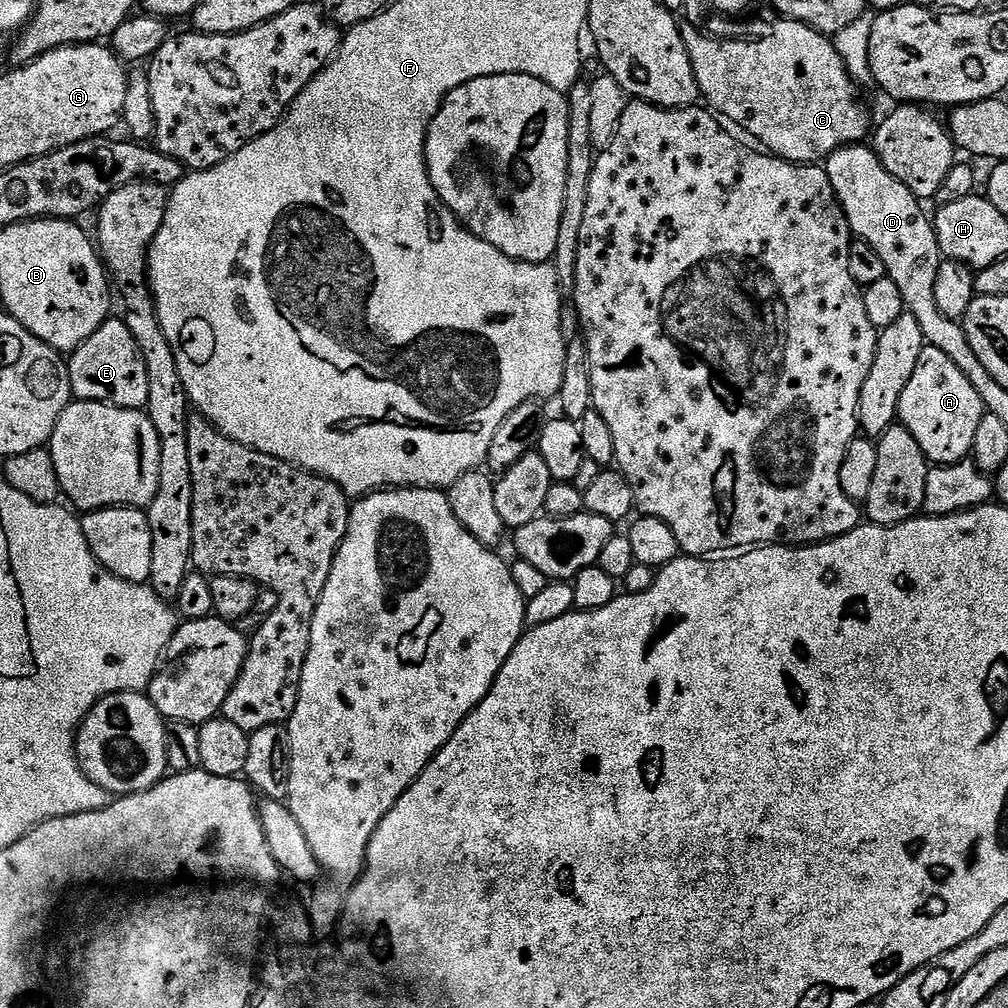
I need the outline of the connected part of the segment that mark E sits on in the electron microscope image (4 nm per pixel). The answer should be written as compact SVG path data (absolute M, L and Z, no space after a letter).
M110 318L82 346L78 346L67 357L68 377L72 395L76 400L96 400L100 404L112 404L116 408L148 407L150 382L146 378L146 362L134 334L124 324L123 319Z

